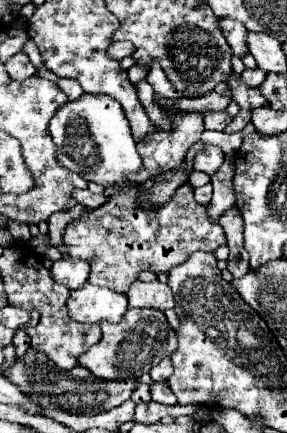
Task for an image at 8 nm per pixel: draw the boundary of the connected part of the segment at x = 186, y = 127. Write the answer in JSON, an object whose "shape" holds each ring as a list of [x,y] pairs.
{"shape":[[[200,113],[170,115],[174,123],[172,131],[156,131],[146,141],[138,143],[138,153],[142,157],[142,169],[132,177],[136,183],[144,183],[158,177],[164,171],[180,169],[184,163],[184,153],[196,143],[204,131]]]}

